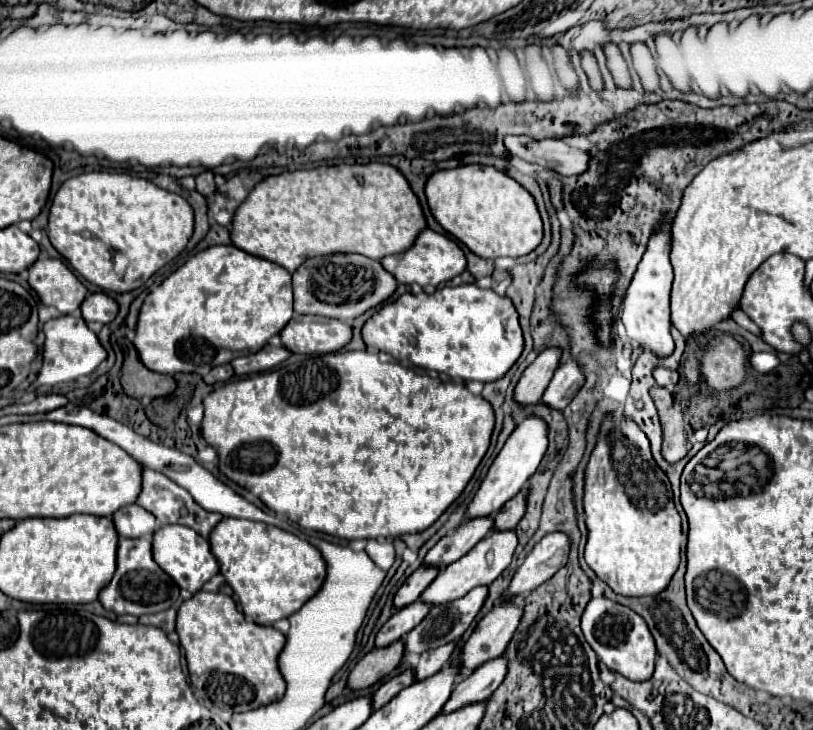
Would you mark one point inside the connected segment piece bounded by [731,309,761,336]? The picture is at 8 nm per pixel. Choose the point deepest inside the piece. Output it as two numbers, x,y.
738,316

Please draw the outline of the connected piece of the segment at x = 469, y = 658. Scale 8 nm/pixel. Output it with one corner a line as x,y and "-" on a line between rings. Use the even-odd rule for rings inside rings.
516,602
496,604
492,612
478,622
472,636
466,640
460,652
462,674
464,670
474,672
484,662
498,658
506,650
512,634
516,632
520,618
522,610

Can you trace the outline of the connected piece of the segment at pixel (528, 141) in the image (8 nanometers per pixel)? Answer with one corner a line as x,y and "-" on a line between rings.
506,136
504,146
512,156
550,168
562,176
580,174
584,168
584,162
588,162
588,156
584,150
570,148
558,138
534,140
530,136

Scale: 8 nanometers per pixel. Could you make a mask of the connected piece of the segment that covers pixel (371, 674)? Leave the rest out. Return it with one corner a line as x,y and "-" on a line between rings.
402,640
396,642
394,646
386,646
386,648
376,648
372,652
368,652
350,672
346,688
348,690
364,690
374,686
376,682
380,682
382,678
394,674
394,670
398,668
400,660
402,660

